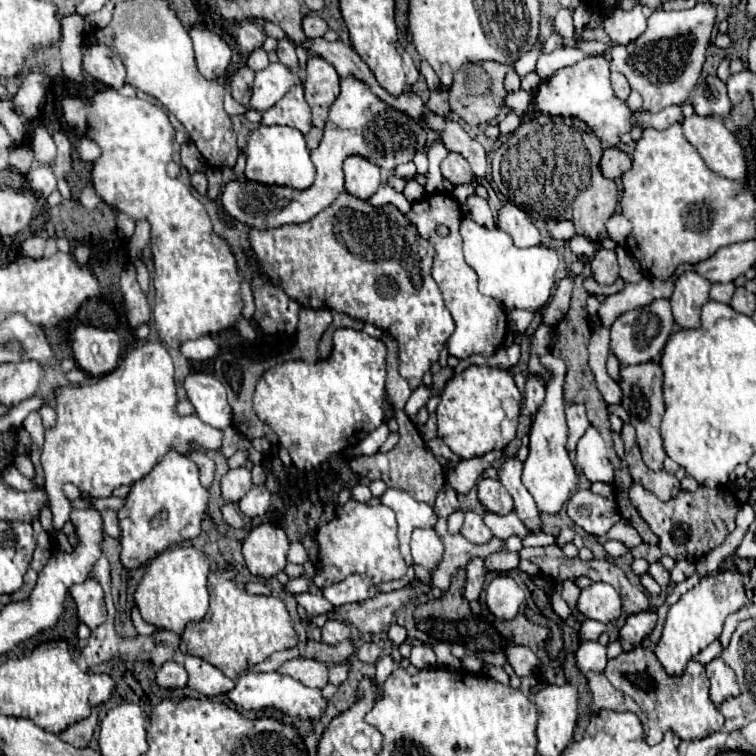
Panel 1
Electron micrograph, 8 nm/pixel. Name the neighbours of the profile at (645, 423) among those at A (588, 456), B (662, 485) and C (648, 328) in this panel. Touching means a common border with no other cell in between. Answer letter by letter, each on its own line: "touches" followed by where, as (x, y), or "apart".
A: apart
B: touches (640, 450)
C: touches (639, 363)

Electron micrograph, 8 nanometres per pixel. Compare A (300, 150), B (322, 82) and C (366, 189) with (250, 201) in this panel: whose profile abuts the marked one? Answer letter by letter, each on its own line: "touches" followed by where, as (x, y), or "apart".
A: touches (287, 186)
B: touches (327, 116)
C: touches (360, 157)

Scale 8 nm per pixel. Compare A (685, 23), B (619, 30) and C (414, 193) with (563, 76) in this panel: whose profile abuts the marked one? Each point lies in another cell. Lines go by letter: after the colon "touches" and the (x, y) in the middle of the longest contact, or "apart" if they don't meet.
A: touches (608, 62)
B: apart
C: apart

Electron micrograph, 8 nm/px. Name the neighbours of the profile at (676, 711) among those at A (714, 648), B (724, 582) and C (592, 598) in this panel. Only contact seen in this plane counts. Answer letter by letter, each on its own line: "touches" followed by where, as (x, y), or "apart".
A: touches (699, 661)
B: touches (664, 668)
C: apart

